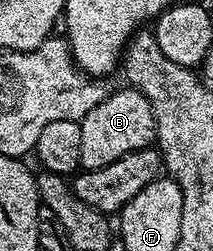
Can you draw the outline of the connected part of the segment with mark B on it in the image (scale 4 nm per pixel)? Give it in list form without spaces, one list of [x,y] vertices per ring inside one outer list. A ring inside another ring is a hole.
[[[125,86],[123,90],[113,90],[106,101],[94,105],[94,109],[90,109],[90,113],[79,120],[82,129],[80,165],[83,170],[102,169],[102,165],[110,165],[110,161],[118,161],[126,157],[126,153],[134,153],[156,143],[156,122],[150,101],[135,87]]]

